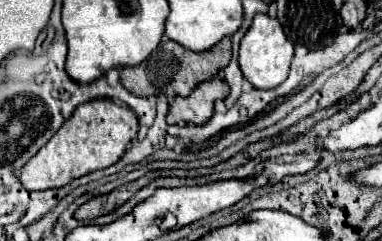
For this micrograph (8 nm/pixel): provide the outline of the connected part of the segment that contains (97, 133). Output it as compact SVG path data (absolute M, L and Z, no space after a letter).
M93 100L79 106L57 134L23 166L21 182L27 190L61 188L75 178L115 164L129 142L137 138L137 116L131 108L113 100Z

